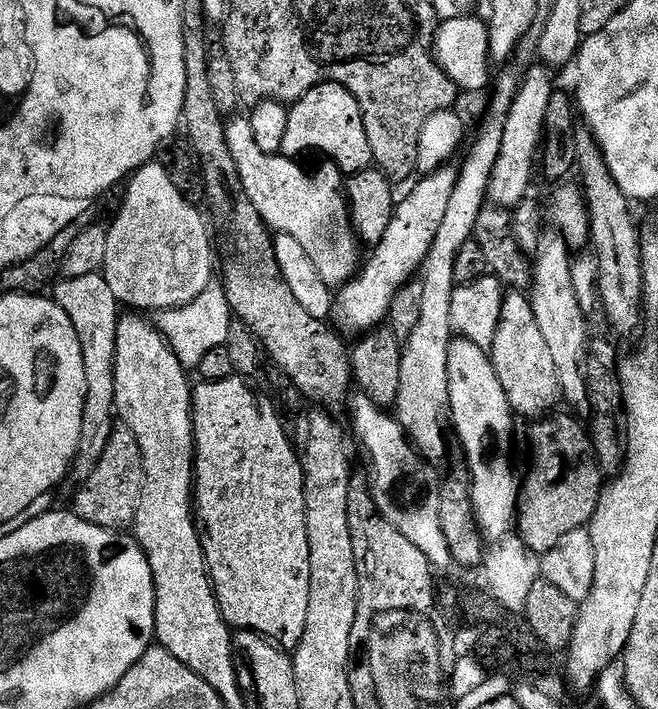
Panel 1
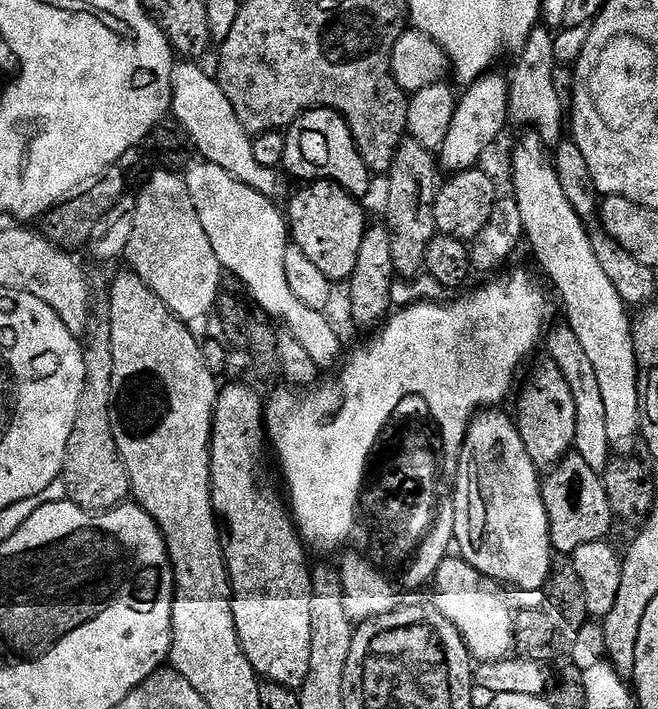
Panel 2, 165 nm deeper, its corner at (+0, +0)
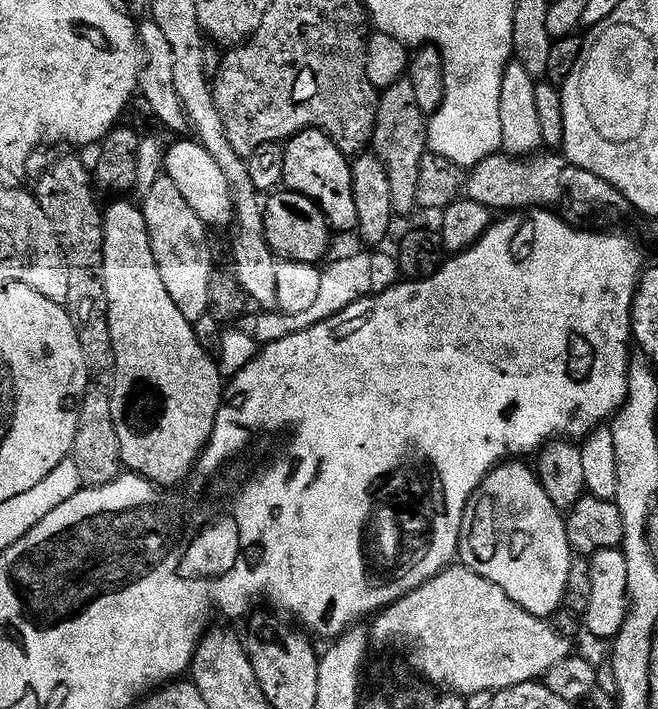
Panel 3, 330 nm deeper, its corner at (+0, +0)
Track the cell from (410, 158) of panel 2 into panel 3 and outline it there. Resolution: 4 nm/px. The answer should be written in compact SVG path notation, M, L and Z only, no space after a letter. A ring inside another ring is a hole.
M410 78L396 80L381 93L371 147L373 155L386 166L391 202L396 216L402 218L412 210L415 211L420 164L428 151L428 116L416 101L415 89Z

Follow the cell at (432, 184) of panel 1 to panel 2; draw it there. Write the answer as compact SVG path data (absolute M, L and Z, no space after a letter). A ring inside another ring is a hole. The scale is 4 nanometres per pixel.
M496 70L490 71L463 89L464 96L462 92L454 110L454 118L450 122L450 134L446 134L446 142L438 150L438 164L443 171L445 168L445 173L453 174L477 167L481 163L479 160L487 154L488 147L503 134L504 127L509 127L508 76L499 76L498 73Z

